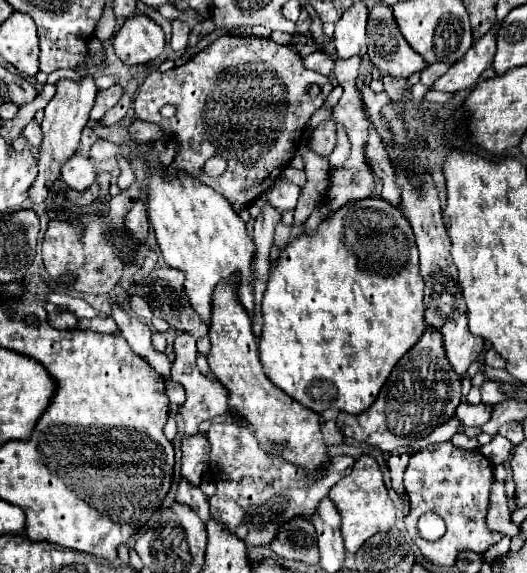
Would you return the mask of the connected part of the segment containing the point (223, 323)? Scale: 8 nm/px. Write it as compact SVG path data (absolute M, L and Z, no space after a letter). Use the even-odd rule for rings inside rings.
M230 276L228 282L220 282L214 290L212 300L212 318L210 318L210 354L208 364L212 374L226 386L232 410L252 424L254 436L260 442L260 448L276 454L288 462L294 462L306 470L318 468L322 462L328 462L326 444L320 436L318 414L310 412L286 392L276 388L264 374L258 356L258 344L252 334L252 322L246 310L238 300L238 280L240 276ZM272 442L288 442L286 448L274 448Z

